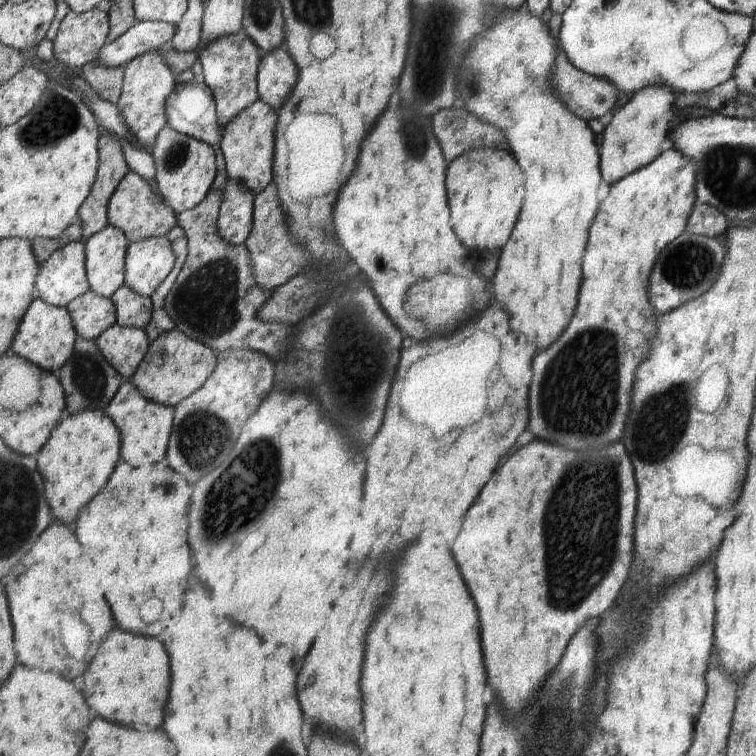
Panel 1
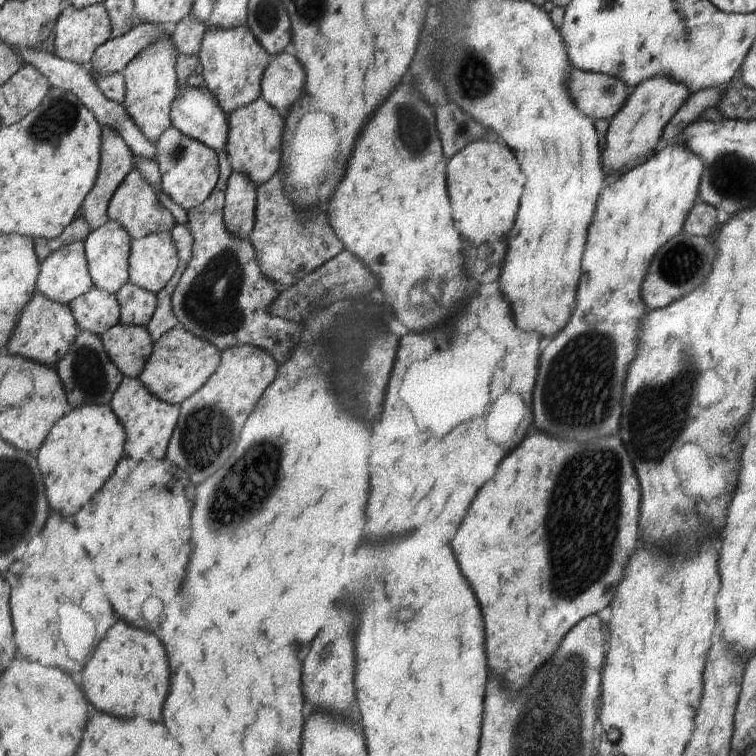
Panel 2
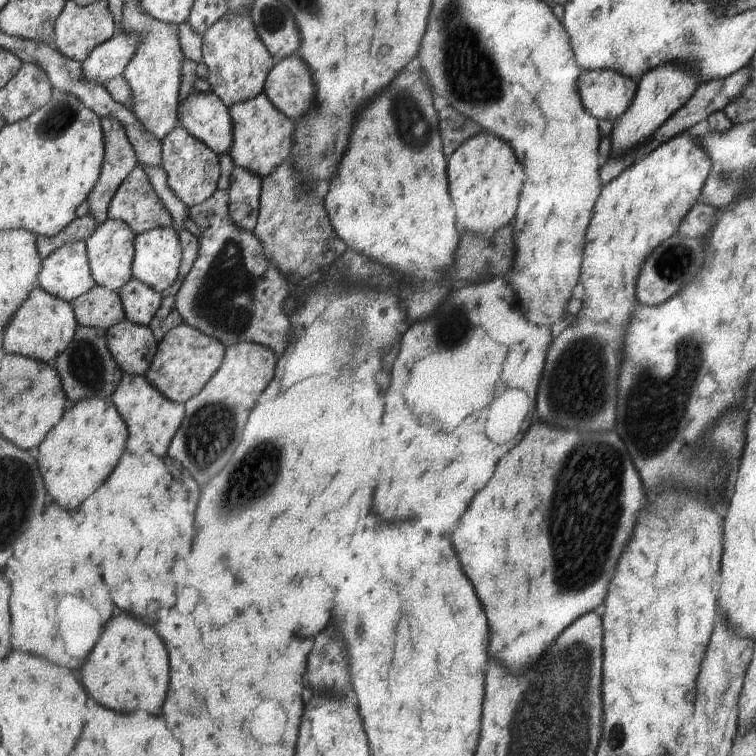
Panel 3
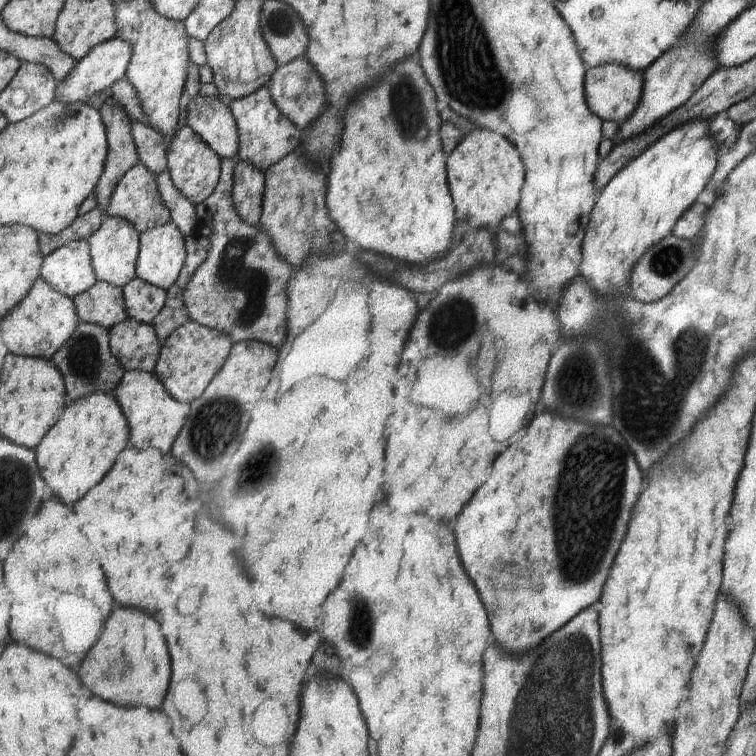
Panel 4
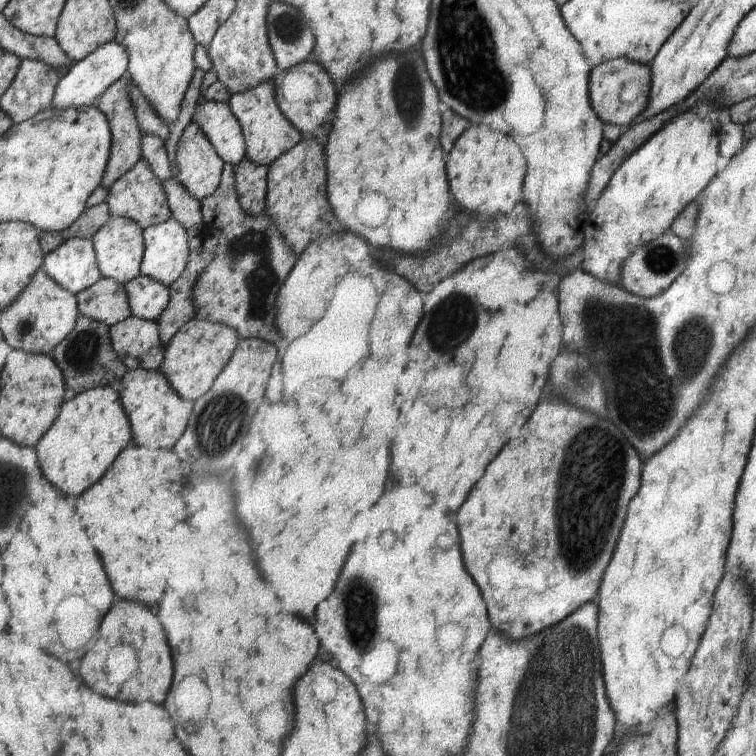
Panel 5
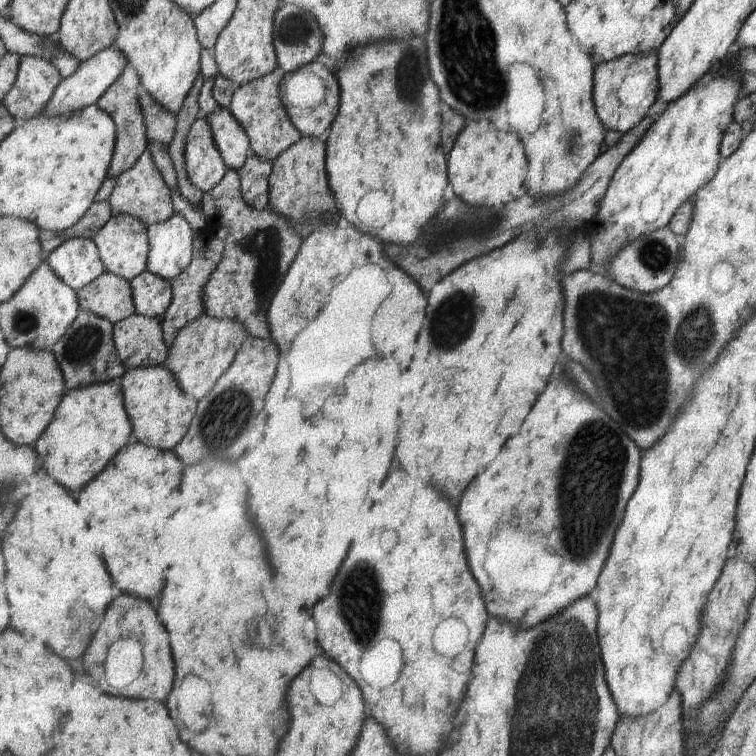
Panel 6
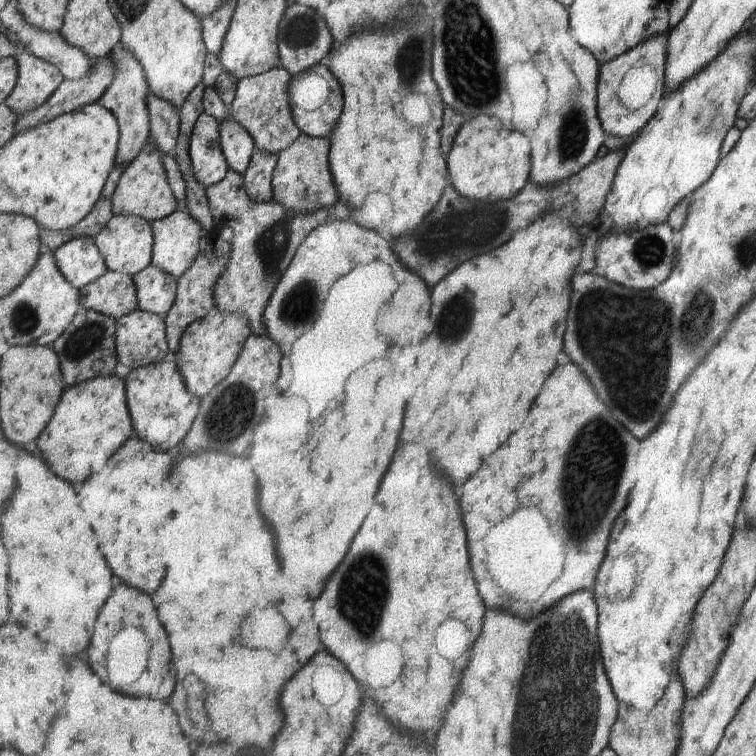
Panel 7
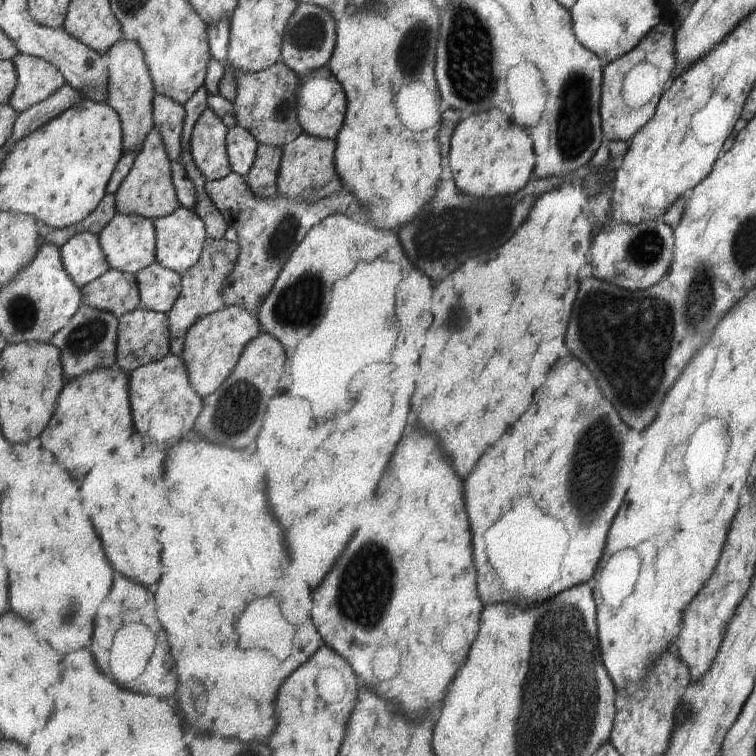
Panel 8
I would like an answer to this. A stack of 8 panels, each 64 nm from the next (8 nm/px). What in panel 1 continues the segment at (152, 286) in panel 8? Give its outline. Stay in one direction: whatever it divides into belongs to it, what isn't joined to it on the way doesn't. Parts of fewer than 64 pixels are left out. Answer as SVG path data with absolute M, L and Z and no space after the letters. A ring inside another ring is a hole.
M123 285L111 300L117 308L117 325L143 330L150 324L154 314L154 302L151 297L137 294L130 286Z

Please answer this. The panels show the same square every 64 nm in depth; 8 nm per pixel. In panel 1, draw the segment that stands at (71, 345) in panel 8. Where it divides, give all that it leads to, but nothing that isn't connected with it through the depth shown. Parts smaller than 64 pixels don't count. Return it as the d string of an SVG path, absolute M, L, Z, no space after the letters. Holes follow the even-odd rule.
M78 337L74 357L67 362L67 366L63 366L58 377L66 390L68 414L79 414L83 410L106 411L125 380L123 375L119 374L119 371L111 366L111 363L107 362L107 359L101 354L95 340L81 337Z

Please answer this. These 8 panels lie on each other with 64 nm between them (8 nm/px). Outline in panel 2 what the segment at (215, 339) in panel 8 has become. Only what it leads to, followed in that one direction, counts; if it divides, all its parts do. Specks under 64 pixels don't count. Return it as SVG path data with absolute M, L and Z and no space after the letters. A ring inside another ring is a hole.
M179 323L155 343L154 353L138 379L155 398L172 405L181 405L207 384L211 376L217 372L221 361L222 350L219 350L218 346L213 346L207 339L195 336Z

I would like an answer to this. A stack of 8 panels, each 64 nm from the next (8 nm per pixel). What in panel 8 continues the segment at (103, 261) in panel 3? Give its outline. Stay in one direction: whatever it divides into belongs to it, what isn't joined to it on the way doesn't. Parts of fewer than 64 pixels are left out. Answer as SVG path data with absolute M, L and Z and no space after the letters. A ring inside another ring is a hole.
M118 213L101 232L99 240L102 242L103 252L106 254L107 262L110 262L111 269L136 275L157 260L157 229L154 220L143 215Z

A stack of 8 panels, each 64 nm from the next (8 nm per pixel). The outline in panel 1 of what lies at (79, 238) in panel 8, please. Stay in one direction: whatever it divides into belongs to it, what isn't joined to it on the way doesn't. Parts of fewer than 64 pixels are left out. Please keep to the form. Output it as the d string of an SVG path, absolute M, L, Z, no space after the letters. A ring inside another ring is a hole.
M74 242L59 249L41 265L36 280L36 297L43 302L67 307L71 301L91 291L87 278L86 244Z

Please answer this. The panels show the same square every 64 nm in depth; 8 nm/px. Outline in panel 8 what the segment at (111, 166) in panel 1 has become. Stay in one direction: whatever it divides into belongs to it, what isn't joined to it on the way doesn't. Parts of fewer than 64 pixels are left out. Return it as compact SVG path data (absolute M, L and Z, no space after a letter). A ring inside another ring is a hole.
M121 39L106 54L110 67L110 86L107 86L107 103L119 112L123 123L123 154L142 151L143 143L155 127L154 98L155 85L147 66L146 54L133 40Z

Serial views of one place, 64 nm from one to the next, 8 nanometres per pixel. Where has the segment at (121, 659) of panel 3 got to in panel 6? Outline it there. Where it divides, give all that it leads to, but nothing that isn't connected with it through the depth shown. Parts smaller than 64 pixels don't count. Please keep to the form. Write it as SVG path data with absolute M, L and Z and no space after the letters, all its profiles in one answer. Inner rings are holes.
M123 594L123 596L115 598L115 602L111 602L111 606L107 608L105 618L101 622L101 628L97 630L91 646L87 648L85 668L87 668L87 672L93 678L97 678L97 682L101 684L101 688L107 690L109 694L125 696L125 698L155 698L155 700L163 700L165 702L167 696L173 690L175 662L173 662L173 654L171 654L171 644L169 644L169 632L161 624L161 620L159 620L157 610L153 608L153 604L147 602L147 600L141 600L137 596L131 596L131 594ZM127 632L137 634L137 638L145 644L145 670L143 670L141 678L135 684L131 684L131 686L127 686L123 690L117 690L117 688L111 688L109 682L105 682L105 660L107 660L109 646L115 640L119 640L121 636L125 638Z

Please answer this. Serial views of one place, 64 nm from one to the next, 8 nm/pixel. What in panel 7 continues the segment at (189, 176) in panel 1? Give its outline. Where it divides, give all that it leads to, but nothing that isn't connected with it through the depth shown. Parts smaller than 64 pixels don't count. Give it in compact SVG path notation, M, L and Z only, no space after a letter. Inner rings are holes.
M205 111L195 124L189 154L195 176L205 188L223 182L230 172L230 164L223 154L219 121Z

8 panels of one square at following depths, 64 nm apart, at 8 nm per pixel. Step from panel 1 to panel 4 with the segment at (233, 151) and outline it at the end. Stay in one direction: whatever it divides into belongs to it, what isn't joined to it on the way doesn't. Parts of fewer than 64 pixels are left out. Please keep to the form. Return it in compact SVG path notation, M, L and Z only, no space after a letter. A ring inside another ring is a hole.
M268 86L251 94L250 97L230 100L228 103L239 128L238 161L246 162L249 166L255 166L257 170L267 172L271 166L281 162L303 143L302 129L287 118L278 106L275 106Z

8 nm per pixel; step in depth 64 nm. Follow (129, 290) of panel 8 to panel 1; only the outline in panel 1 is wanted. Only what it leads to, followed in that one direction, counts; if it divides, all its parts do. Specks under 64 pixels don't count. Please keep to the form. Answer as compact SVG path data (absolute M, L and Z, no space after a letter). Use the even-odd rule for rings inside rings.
M91 291L71 301L67 310L70 310L71 318L74 319L78 336L87 340L96 340L118 322L113 300Z

